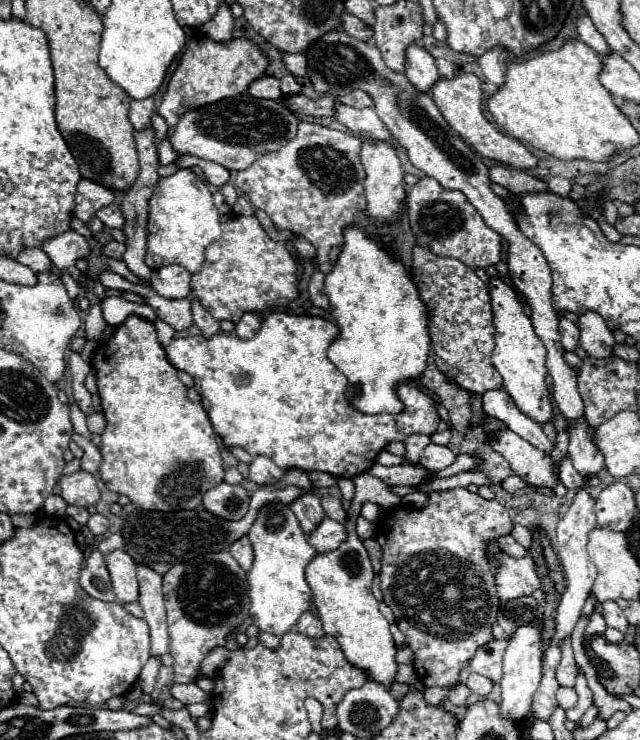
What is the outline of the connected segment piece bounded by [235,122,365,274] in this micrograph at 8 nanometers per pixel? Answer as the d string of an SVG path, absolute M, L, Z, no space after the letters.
M301 122L299 134L295 140L291 140L277 152L269 152L257 158L247 170L237 172L235 188L245 192L257 208L267 212L279 230L289 230L293 234L305 236L317 248L315 258L317 258L319 270L323 274L329 274L333 268L327 258L329 250L333 246L343 244L343 230L353 224L353 216L357 212L365 210L365 194L363 194L365 170L359 160L359 150L361 150L361 142L349 132L339 132L319 124Z

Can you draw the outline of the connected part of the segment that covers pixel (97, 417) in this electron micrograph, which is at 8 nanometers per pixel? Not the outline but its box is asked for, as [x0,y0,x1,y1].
[87,412,105,434]

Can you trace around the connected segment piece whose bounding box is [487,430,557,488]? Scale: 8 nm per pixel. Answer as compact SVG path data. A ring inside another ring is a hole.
M499 430L487 438L487 444L499 452L527 484L553 488L557 476L553 476L553 460L545 452L533 448L527 440L511 430Z

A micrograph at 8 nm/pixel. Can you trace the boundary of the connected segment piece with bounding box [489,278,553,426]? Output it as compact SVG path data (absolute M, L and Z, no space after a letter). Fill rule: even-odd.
M491 278L489 290L491 290L491 306L493 306L493 324L497 328L495 350L491 354L491 362L501 374L503 388L513 398L515 406L523 414L527 414L531 420L545 426L547 422L553 420L553 406L549 400L547 384L545 384L547 350L543 342L539 340L539 336L535 334L529 316L523 314L523 304L519 302L515 290L501 278Z

